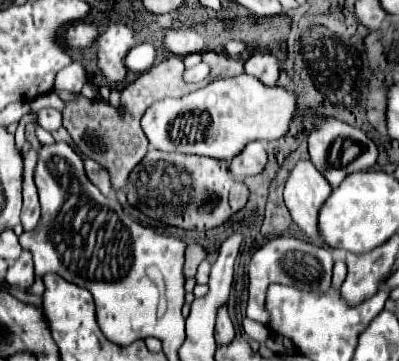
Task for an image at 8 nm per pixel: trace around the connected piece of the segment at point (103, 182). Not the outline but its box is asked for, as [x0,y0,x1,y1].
[83,159,111,195]

